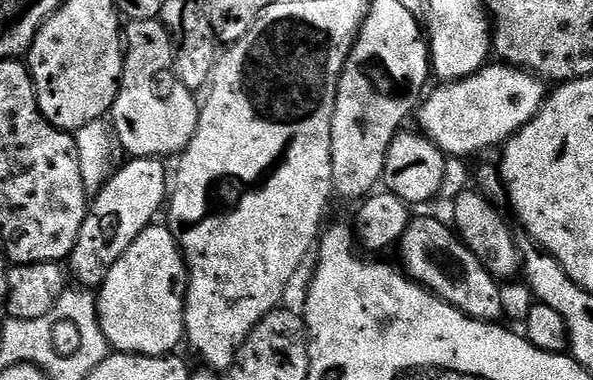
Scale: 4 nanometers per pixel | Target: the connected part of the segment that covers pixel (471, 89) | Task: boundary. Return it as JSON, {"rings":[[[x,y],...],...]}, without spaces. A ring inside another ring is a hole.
{"rings":[[[485,64],[477,73],[463,77],[460,81],[437,84],[437,89],[432,94],[429,92],[419,106],[419,128],[449,158],[471,159],[475,153],[484,153],[495,145],[503,146],[523,125],[530,123],[530,119],[534,119],[534,115],[538,115],[544,105],[546,85],[541,78],[526,69],[518,69],[515,65],[492,64]]]}

